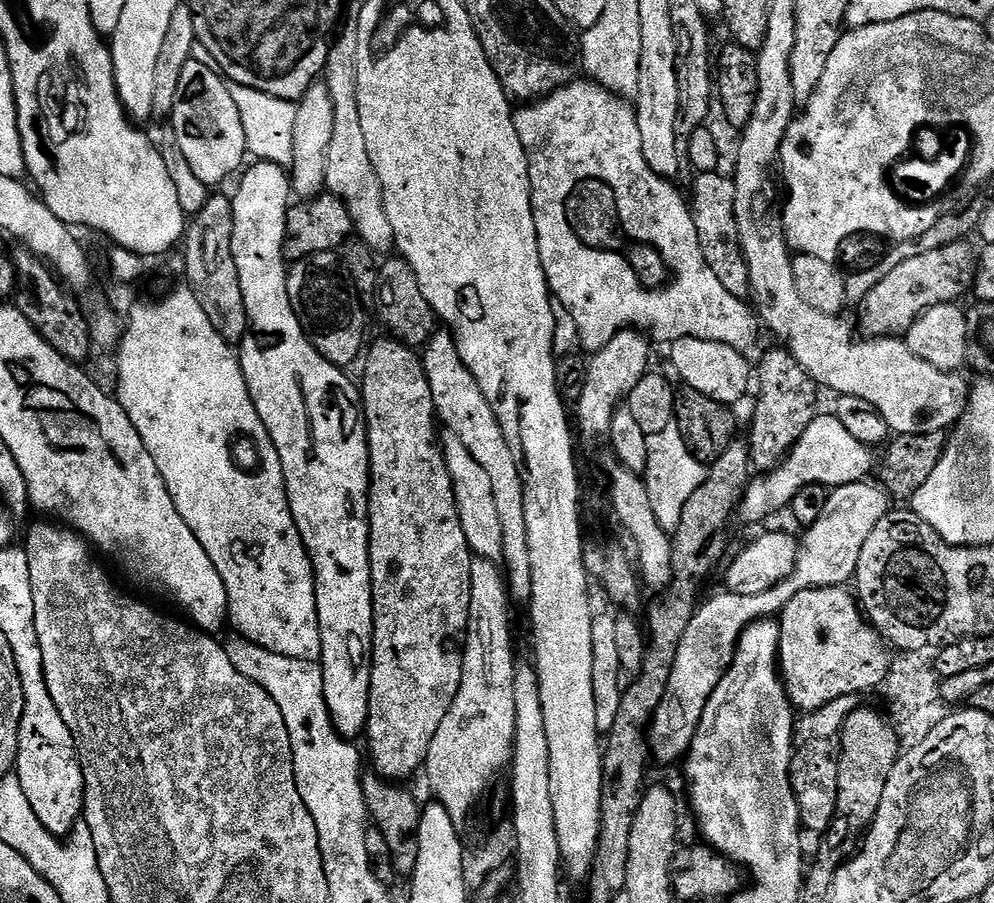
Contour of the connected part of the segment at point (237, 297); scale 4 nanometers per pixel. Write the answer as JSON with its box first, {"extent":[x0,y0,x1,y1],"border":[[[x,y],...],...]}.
{"extent":[182,195,249,346],"border":[[[209,195],[206,206],[202,206],[200,213],[191,217],[187,225],[186,235],[182,240],[182,255],[186,286],[194,294],[194,298],[198,298],[198,306],[206,310],[206,318],[210,318],[214,330],[222,334],[225,342],[236,346],[248,335],[249,330],[246,302],[242,302],[242,282],[238,282],[238,266],[234,266],[233,234],[231,199],[227,195]]]}

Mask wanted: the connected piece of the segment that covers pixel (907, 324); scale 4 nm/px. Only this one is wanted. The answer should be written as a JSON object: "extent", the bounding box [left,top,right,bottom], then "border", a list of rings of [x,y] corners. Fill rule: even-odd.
{"extent":[859,242,978,338],"border":[[[961,242],[942,246],[942,250],[930,250],[930,254],[918,254],[918,258],[906,258],[902,266],[894,266],[894,270],[890,270],[890,274],[886,274],[886,278],[882,278],[882,282],[878,282],[878,286],[874,286],[874,290],[870,290],[866,298],[859,301],[861,328],[859,331],[868,338],[900,338],[912,329],[916,319],[923,316],[926,310],[934,306],[957,303],[961,299],[959,296],[964,296],[967,292],[969,295],[978,267],[978,256],[966,245],[967,243]]]}

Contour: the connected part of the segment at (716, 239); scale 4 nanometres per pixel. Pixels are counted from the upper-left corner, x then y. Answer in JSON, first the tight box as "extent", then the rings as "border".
{"extent":[690,170,750,298],"border":[[[717,170],[715,172],[701,172],[693,179],[690,187],[690,207],[692,209],[692,217],[694,218],[694,226],[698,226],[698,242],[702,246],[702,254],[706,258],[706,262],[710,266],[710,270],[714,270],[714,274],[718,274],[718,278],[722,282],[722,286],[726,286],[726,290],[730,290],[730,294],[744,298],[749,295],[750,289],[748,286],[748,267],[744,261],[744,256],[740,252],[740,235],[738,234],[738,226],[736,225],[736,215],[734,214],[734,194],[736,193],[736,187],[732,181],[732,176],[726,174],[723,176],[723,171]]]}

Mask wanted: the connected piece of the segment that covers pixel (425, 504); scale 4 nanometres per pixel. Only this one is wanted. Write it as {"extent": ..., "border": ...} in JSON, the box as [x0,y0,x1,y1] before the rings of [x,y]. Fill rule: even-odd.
{"extent":[362,338,474,782],"border":[[[383,338],[376,345],[369,347],[366,352],[366,360],[368,356],[368,365],[364,368],[364,384],[362,383],[362,407],[364,410],[364,424],[368,428],[368,557],[370,558],[370,570],[372,571],[372,673],[370,674],[370,686],[368,687],[368,726],[366,729],[366,737],[368,736],[368,752],[366,748],[366,756],[372,759],[371,771],[375,775],[380,776],[383,780],[389,782],[404,782],[411,772],[420,772],[424,767],[424,763],[428,761],[428,751],[430,750],[430,742],[434,742],[434,734],[438,734],[438,726],[442,726],[442,718],[446,718],[446,714],[450,714],[450,706],[454,706],[454,698],[458,698],[458,686],[462,686],[462,666],[464,665],[463,647],[468,631],[468,619],[470,618],[470,570],[472,569],[472,561],[474,559],[472,551],[468,548],[466,542],[466,534],[462,534],[462,522],[458,518],[458,510],[456,509],[456,499],[454,498],[454,486],[450,478],[450,470],[448,463],[444,457],[444,449],[442,447],[441,437],[436,436],[436,428],[438,429],[438,417],[436,415],[436,407],[432,401],[430,394],[430,382],[424,373],[424,365],[418,359],[417,353],[408,345],[400,343],[399,340],[391,338]]]}

